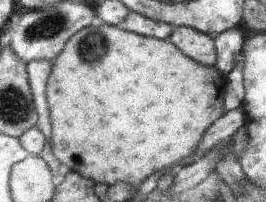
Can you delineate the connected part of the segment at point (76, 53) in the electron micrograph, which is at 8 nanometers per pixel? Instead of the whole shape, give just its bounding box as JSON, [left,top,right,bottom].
[46,25,227,185]

